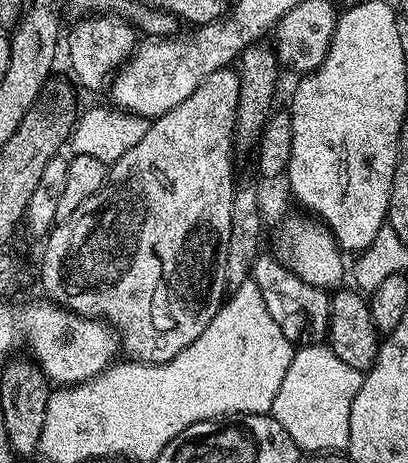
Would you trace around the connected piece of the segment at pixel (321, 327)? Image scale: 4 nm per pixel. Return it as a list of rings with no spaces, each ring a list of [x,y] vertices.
[[[268,250],[261,251],[259,258],[254,262],[250,279],[256,283],[258,290],[262,290],[266,310],[270,310],[274,322],[278,322],[278,327],[281,328],[282,334],[286,334],[288,340],[320,342],[327,337],[330,296],[325,289],[315,288],[310,282],[294,274],[279,256]]]

